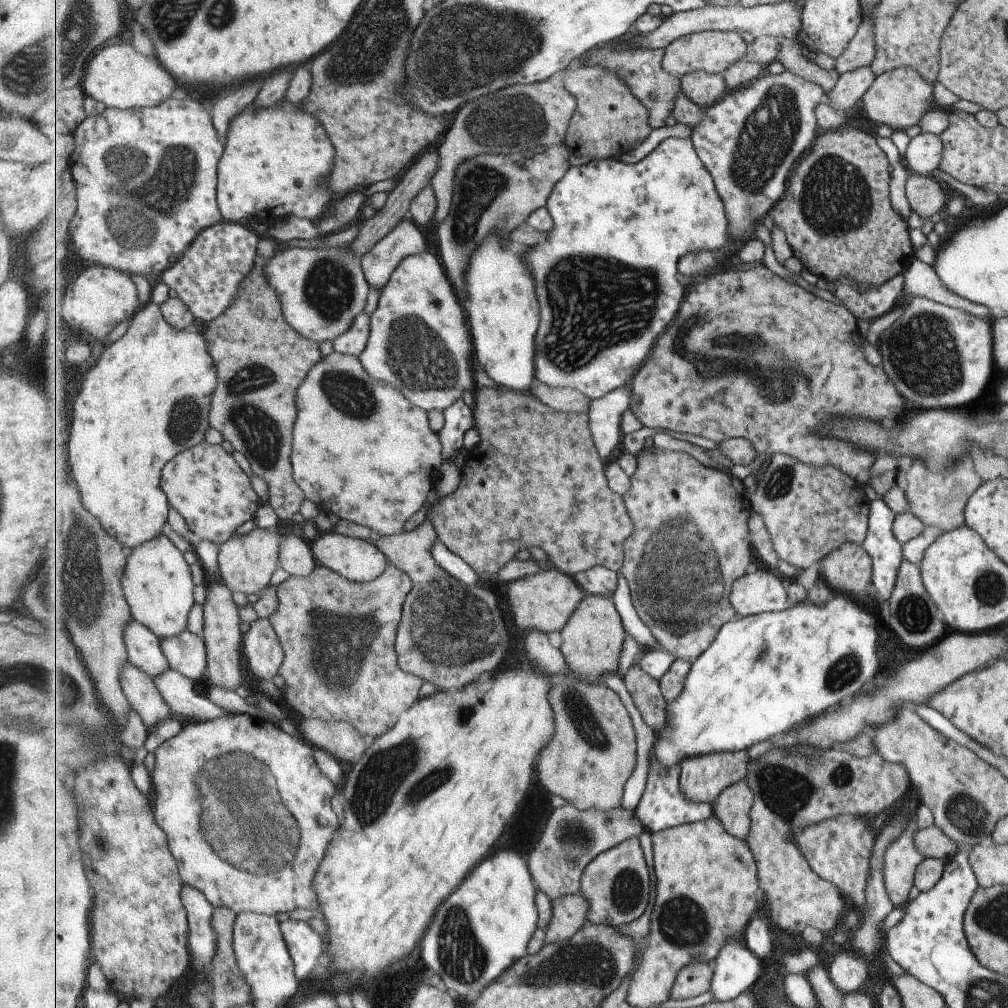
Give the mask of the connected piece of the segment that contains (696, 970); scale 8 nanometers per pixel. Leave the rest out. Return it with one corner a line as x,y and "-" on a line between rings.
695,960
693,964
689,964
689,967
686,967
680,973
680,976
677,976
677,981
671,992
671,999
697,998
705,992
710,992
715,976
716,972
713,964

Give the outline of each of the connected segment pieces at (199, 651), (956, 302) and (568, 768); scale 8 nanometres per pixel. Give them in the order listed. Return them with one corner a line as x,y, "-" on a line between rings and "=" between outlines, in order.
185,631
172,639
160,640
169,665
195,682
205,679
208,671
208,648
203,637
=
913,258
910,266
905,270
903,276
902,293
925,298
948,308
957,308
979,319
987,318
989,314
989,310
985,306
973,304
949,292
941,284
941,280
933,272
933,268
915,258
=
576,677
553,686
549,696
553,696
553,712
557,712
557,736
541,752
543,786
581,811
620,810
625,784
637,768
637,736
627,706
603,683
591,684

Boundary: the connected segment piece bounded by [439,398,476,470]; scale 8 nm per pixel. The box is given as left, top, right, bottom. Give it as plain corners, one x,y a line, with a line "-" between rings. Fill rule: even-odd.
463,398
457,400
453,407
444,411
444,426
440,430
441,444
444,449
444,460
457,460
459,470
466,466
468,450
463,444
465,434
476,427
476,417
473,408
467,405

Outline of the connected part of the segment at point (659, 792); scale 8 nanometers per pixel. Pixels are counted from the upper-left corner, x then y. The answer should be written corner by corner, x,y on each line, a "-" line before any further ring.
650,764
646,789
633,812
643,824
644,829
652,834
665,832
683,826
683,824
705,822
715,815
712,804
689,800
685,796
684,790
681,789
680,775
680,768
673,768
671,772
663,772
663,768
657,768
657,764

